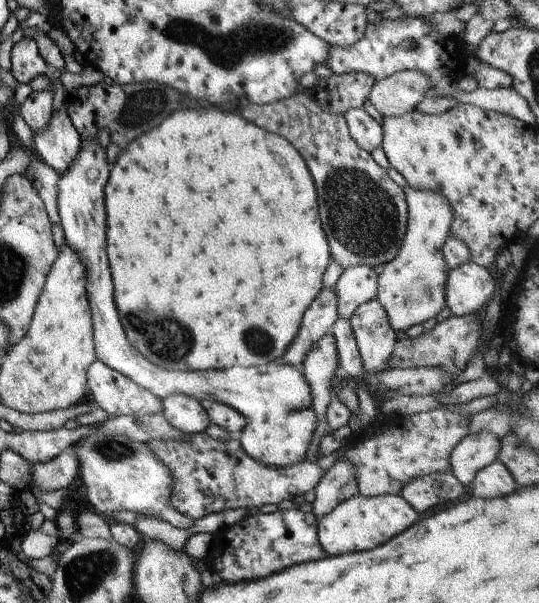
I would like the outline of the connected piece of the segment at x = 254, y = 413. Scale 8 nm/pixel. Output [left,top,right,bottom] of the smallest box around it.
[56,139,310,422]

